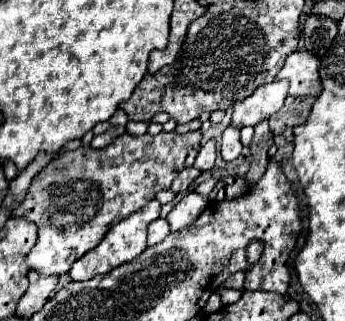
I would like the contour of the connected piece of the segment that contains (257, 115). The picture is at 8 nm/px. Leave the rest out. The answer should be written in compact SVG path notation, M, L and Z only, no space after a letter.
M273 81L273 83L257 87L253 95L233 105L231 125L235 129L243 129L247 125L255 127L257 123L269 119L273 113L277 113L283 107L287 89L289 89L289 83L285 81Z

